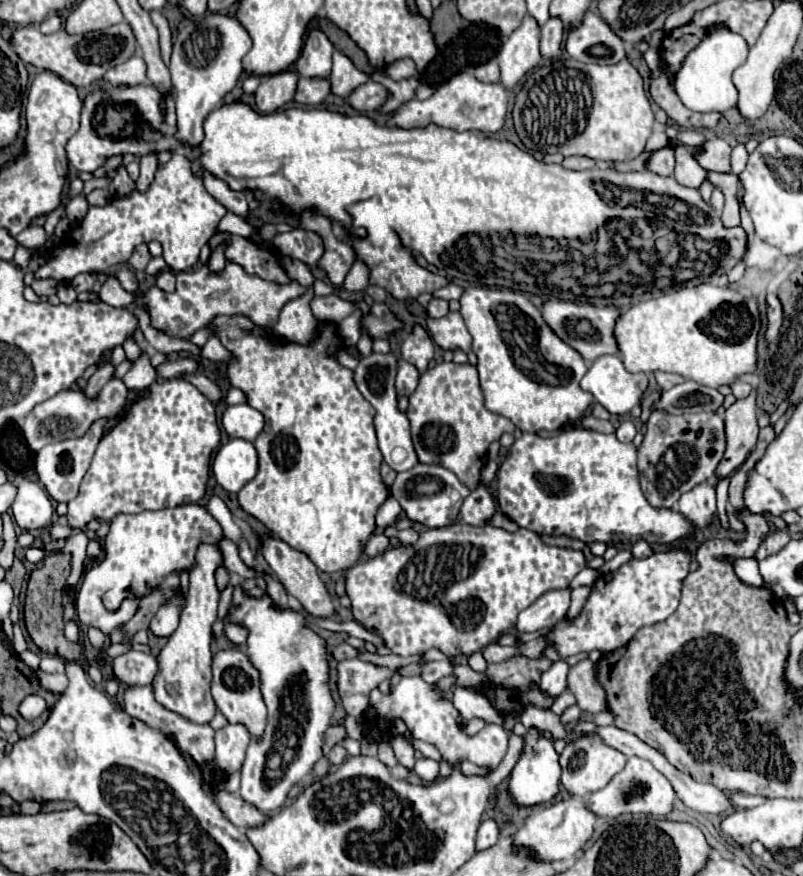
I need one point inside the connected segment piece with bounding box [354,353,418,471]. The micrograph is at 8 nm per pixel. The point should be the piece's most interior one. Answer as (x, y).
(374, 375)

